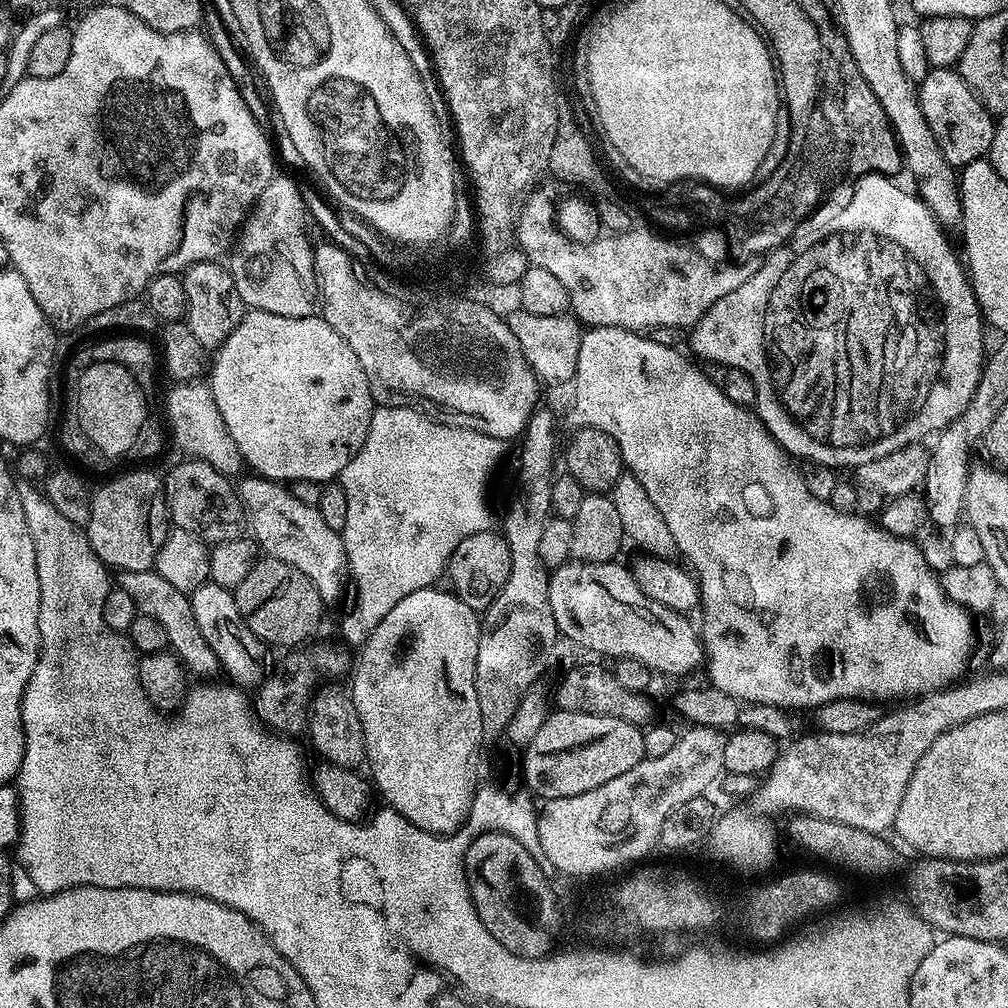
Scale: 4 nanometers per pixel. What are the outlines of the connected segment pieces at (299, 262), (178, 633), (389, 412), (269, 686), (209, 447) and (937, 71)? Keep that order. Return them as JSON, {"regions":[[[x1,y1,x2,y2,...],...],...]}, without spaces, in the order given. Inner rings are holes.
{"regions":[[[273,176,266,190,258,194,234,241,230,271,234,286,249,309,282,314,286,318,317,315,318,289,312,261,314,244,308,241,310,217,300,189,301,185,288,176]],[[152,568,133,572,117,571,114,580,120,589,130,594,130,598,134,598,134,606,139,615,149,616,162,622,162,627,166,630,168,648,180,657,189,673,197,672,200,678,212,678,215,677,212,676,215,672,221,671,214,650,206,646,206,638,202,638,202,630,198,630,198,622,194,622,194,610,189,593,170,586,170,582,166,582,166,578,159,576]],[[373,407,366,442,362,442,362,450,350,458,338,477,346,490,344,549,354,588,356,584,356,609,340,624,345,645,365,644,378,622,382,622,406,594,433,587,436,579,445,575,448,559,462,538,493,527,492,512,488,509,488,483,504,456,504,448,505,441,490,438,490,434,478,434,478,430,455,428,431,420,413,408]],[[339,643,315,644,289,651,285,655,288,657,284,660,284,668,278,669,277,672,275,669,264,683,259,685,255,693,257,696,254,696,254,707,265,728,277,734,303,733,308,727,308,713,312,707,312,699,321,687,320,679,323,676,340,676,344,671,345,675,353,667,354,660,351,655,348,657,347,647],[312,646,313,648,308,648]],[[204,382,181,383,169,394,166,424,171,439,172,436,176,439,185,457,206,462,226,477,239,477,240,468,245,467,244,459,240,456,238,446,234,446,234,438,230,438,226,430,226,422,222,422,222,414,218,410,218,402,214,402,211,387,207,383,200,383]],[[929,67,918,91,922,114,926,114,926,123,934,133,934,138,938,138,938,146,942,146,946,162,950,162,953,168,959,170,970,162,987,157,996,129,994,116,976,97,970,85,961,78,959,71]]]}

